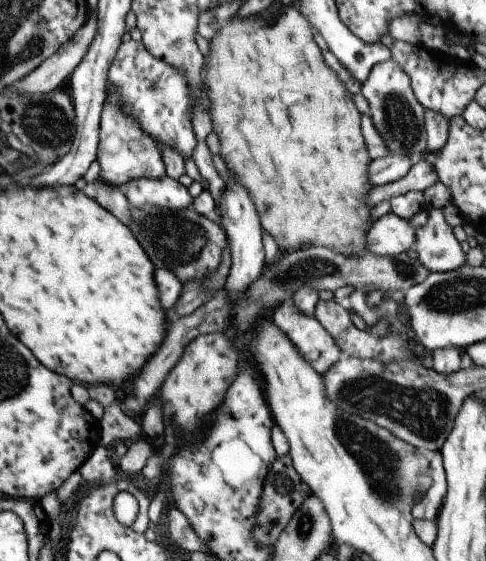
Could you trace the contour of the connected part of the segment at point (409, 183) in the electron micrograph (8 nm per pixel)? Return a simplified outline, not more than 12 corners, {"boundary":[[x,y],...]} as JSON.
{"boundary":[[422,157],[409,174],[388,185],[373,187],[370,207],[383,200],[426,191],[439,180],[434,166]]}

